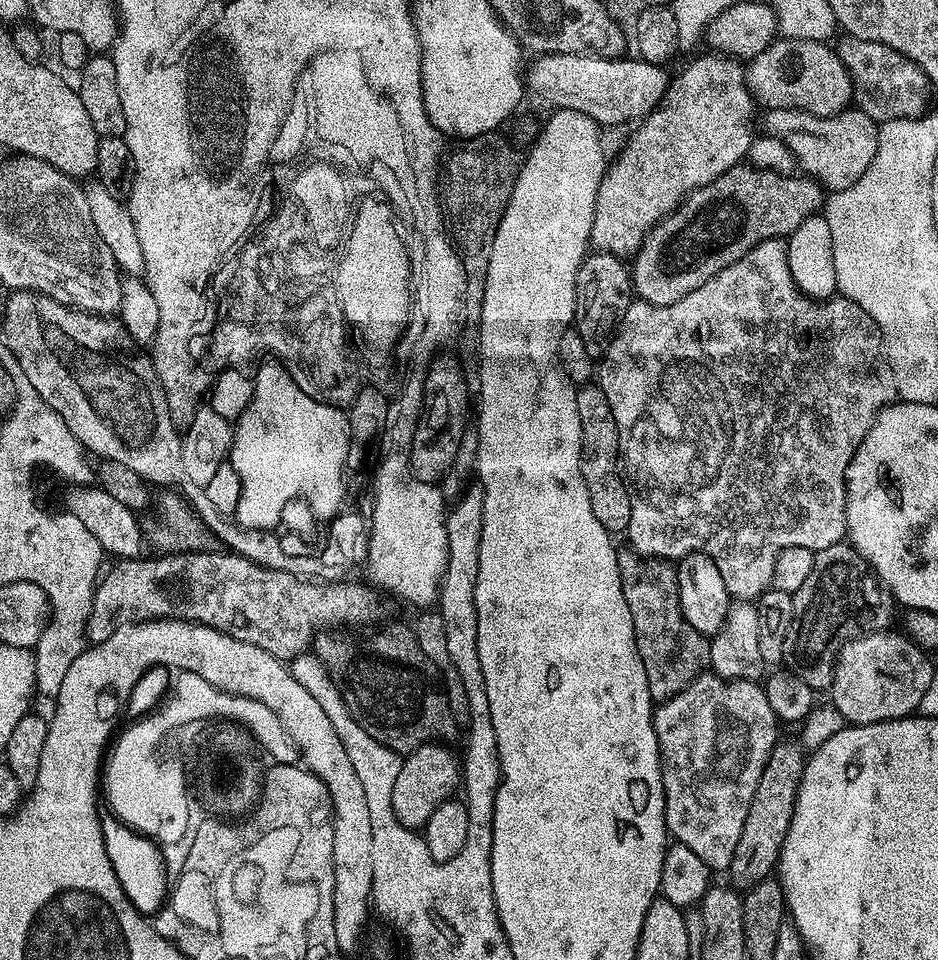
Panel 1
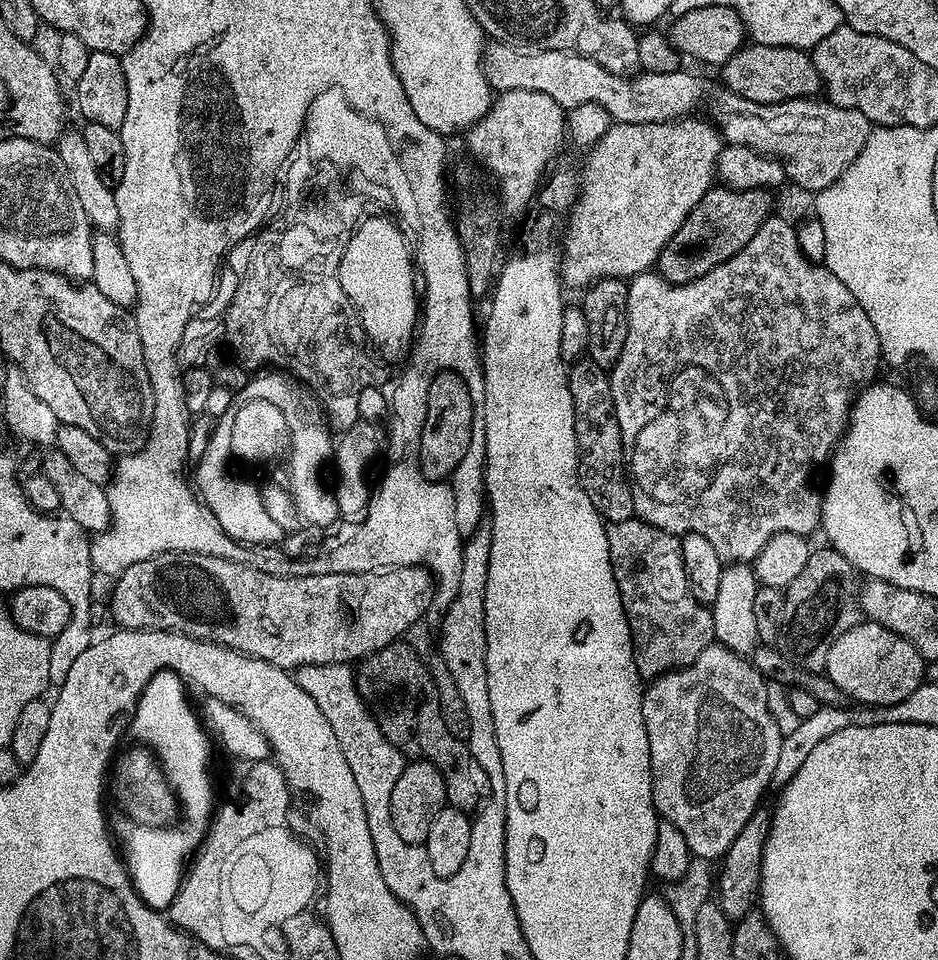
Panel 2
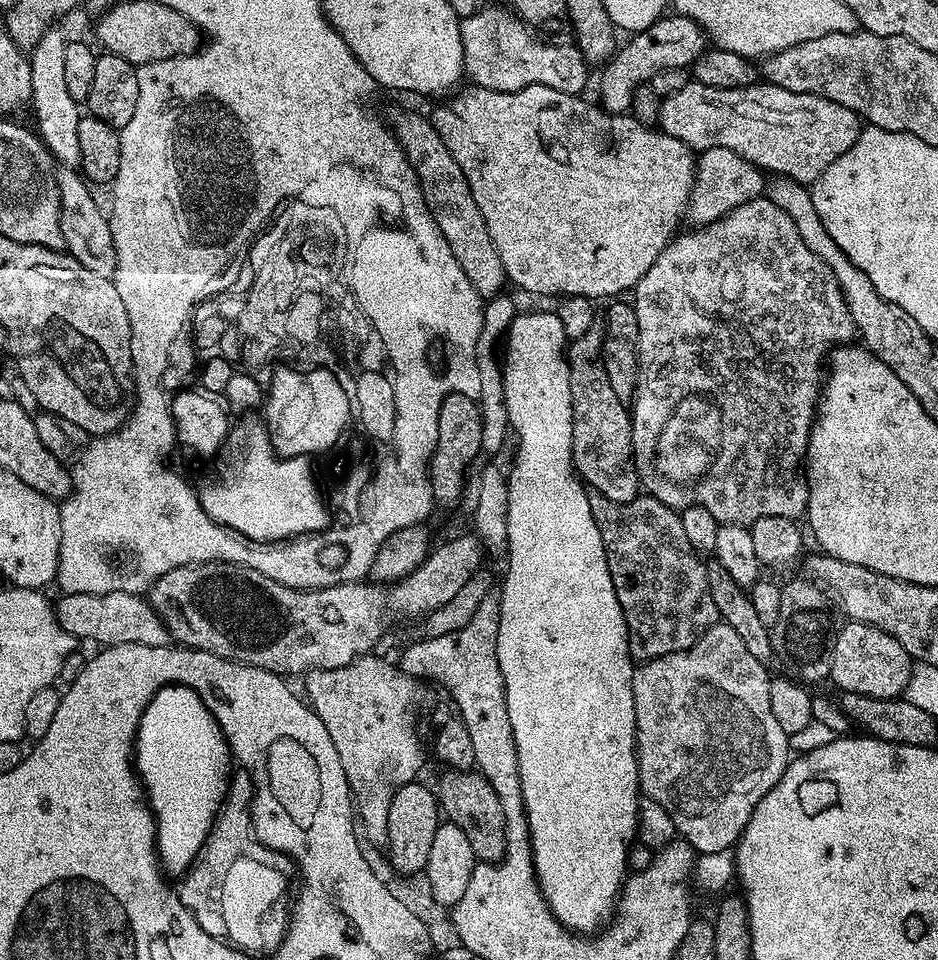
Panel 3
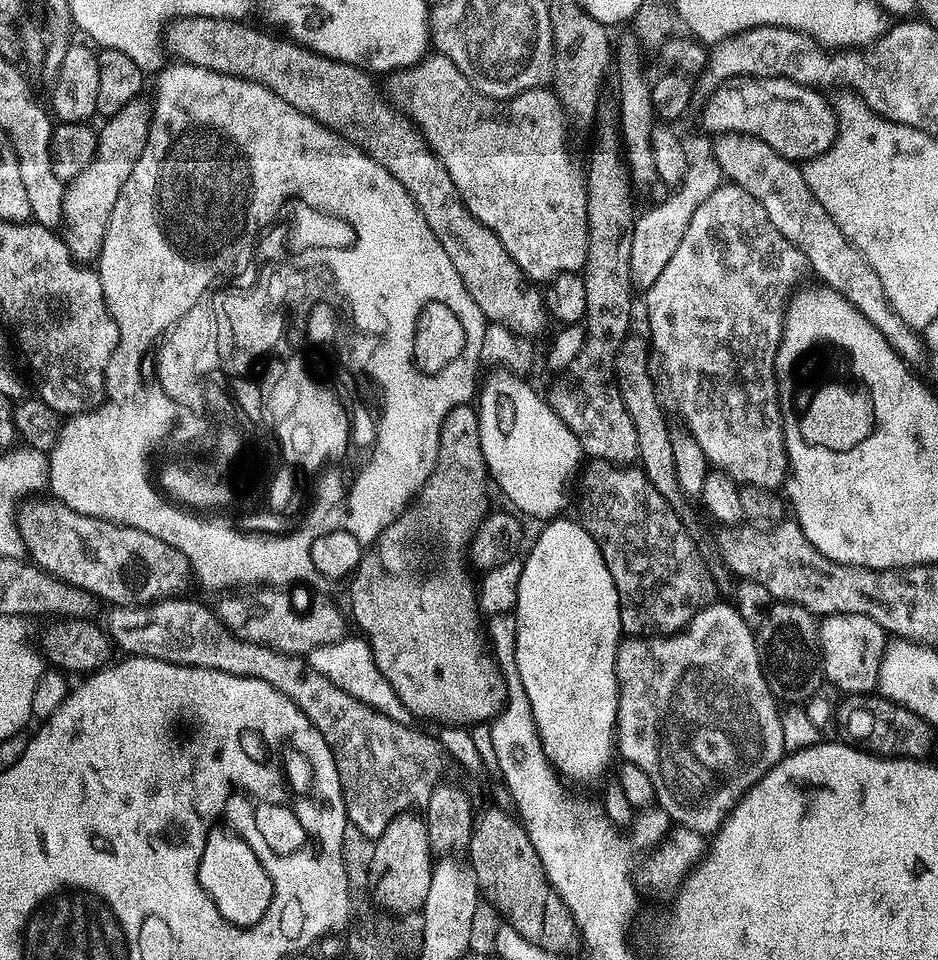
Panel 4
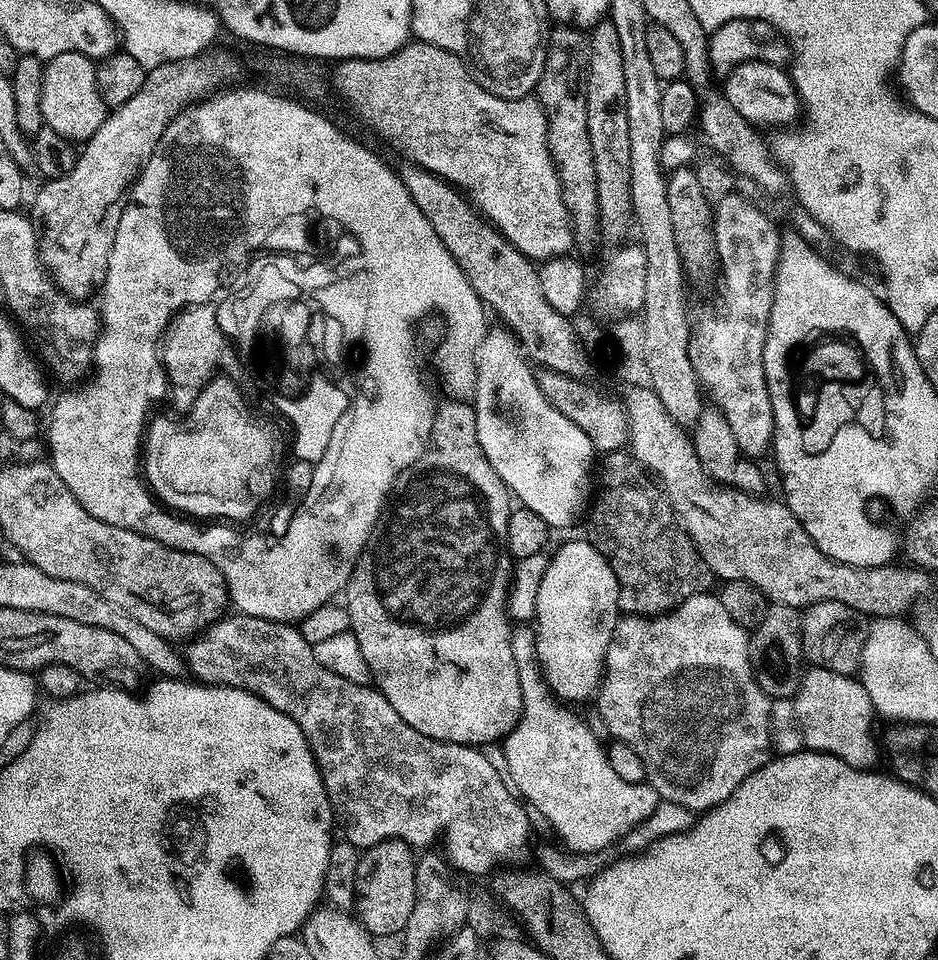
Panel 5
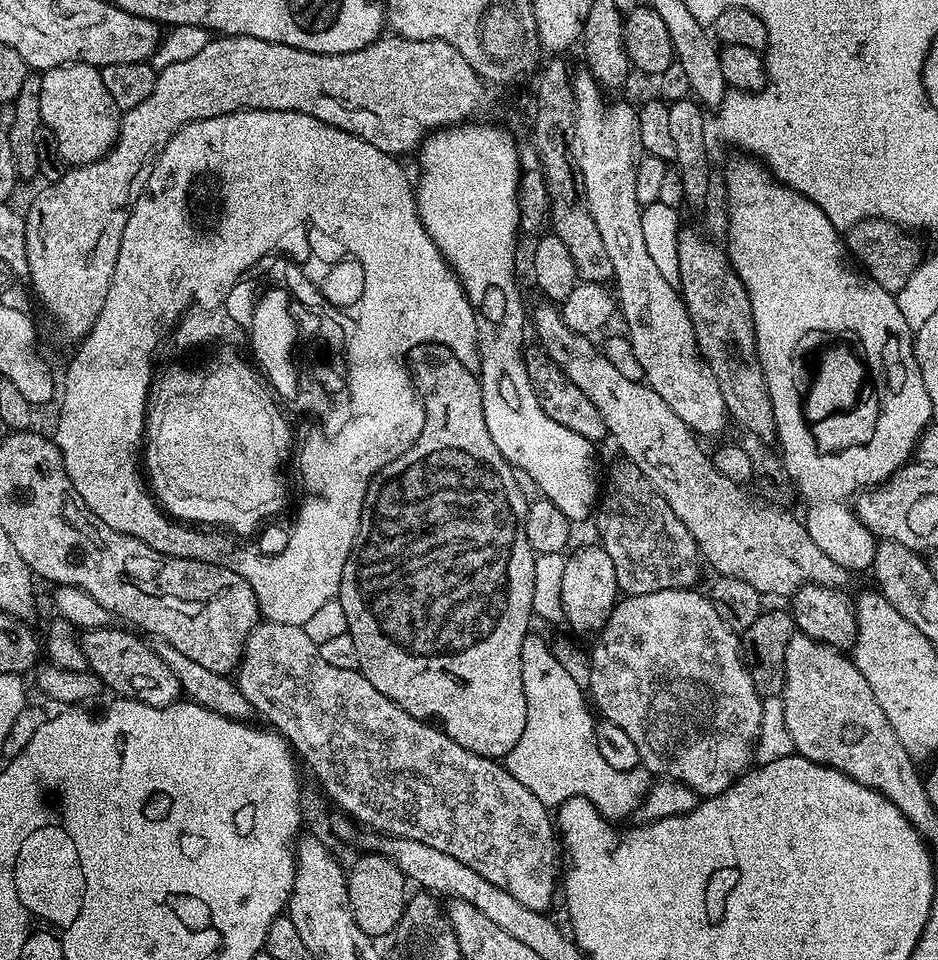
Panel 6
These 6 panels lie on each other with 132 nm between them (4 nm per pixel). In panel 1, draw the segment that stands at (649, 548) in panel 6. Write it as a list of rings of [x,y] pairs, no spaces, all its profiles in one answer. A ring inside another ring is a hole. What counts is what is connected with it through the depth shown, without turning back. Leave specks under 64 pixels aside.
[[[631,550],[617,551],[616,561],[620,567],[622,594],[626,598],[626,606],[630,606],[630,618],[634,622],[636,649],[642,658],[642,666],[646,666],[650,694],[653,701],[656,702],[670,700],[678,694],[682,694],[682,690],[686,690],[686,686],[690,686],[699,676],[703,676],[709,671],[712,663],[712,646],[709,637],[701,635],[684,621],[675,567],[662,562],[645,562]]]

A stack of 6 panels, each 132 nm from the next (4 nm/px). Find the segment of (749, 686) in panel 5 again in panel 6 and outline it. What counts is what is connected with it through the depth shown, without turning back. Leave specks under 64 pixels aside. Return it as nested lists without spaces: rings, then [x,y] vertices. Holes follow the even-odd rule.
[[[675,588],[658,590],[654,594],[624,596],[609,612],[596,638],[596,645],[590,649],[592,669],[587,691],[590,693],[591,703],[603,719],[614,722],[614,726],[618,726],[621,730],[626,730],[626,735],[634,741],[634,746],[638,746],[641,765],[647,768],[653,777],[677,780],[694,789],[697,797],[707,798],[722,794],[722,790],[726,790],[748,771],[754,760],[764,701],[750,678],[748,667],[744,664],[741,637],[730,626],[726,626],[726,622],[722,622],[718,610],[714,610],[711,599],[705,593],[703,596],[700,590]]]

